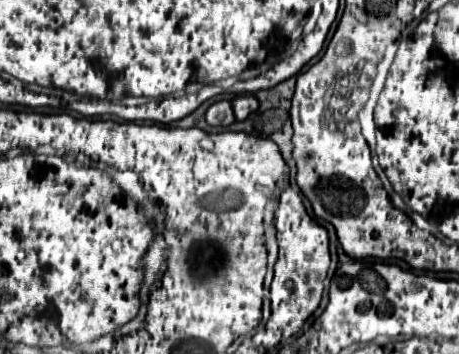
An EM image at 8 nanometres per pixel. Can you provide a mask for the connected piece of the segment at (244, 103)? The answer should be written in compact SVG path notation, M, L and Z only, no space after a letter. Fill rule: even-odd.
M244 94L244 96L236 96L232 100L234 112L236 112L236 120L246 120L248 114L258 110L258 98L252 94Z

